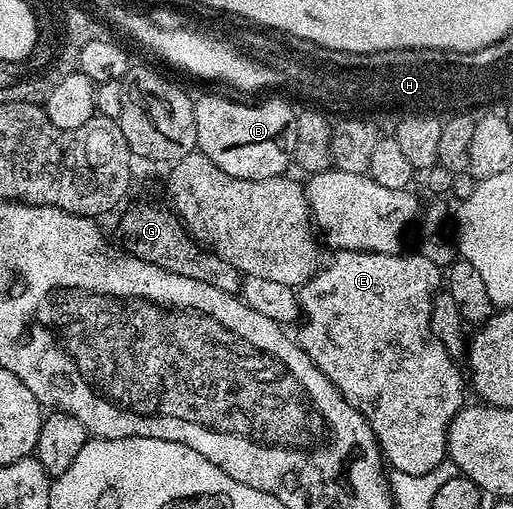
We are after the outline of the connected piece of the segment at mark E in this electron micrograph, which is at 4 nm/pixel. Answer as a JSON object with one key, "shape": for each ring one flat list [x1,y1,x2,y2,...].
{"shape":[[340,249,334,254,331,262,324,264,318,273,315,273,305,284,298,286,299,312,301,324,298,326,297,340,299,346,313,359,313,363,326,375,337,387,337,391,346,401,361,414,369,423,369,427,375,433,379,444,379,451,383,454,386,464,391,469,401,471,405,475,425,475,425,471,433,471,445,460,447,455,447,428,451,425,452,418,460,409,464,408,463,385,465,389,465,377,459,374,456,358,451,357,445,351,441,339,433,335,433,327,429,323,431,314,431,301,435,294,440,292,441,282,444,280,444,270,437,264,425,259,418,251,400,251,397,253,371,253,370,251,353,251,352,249]]}

